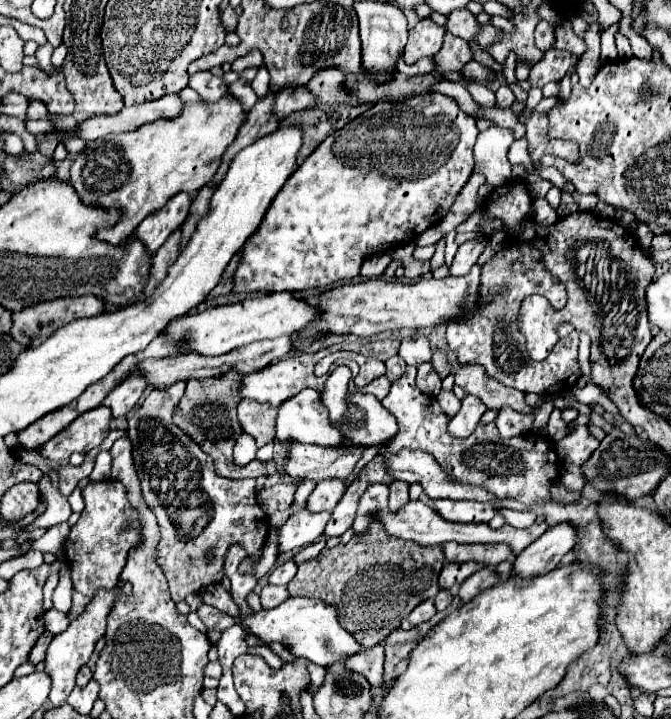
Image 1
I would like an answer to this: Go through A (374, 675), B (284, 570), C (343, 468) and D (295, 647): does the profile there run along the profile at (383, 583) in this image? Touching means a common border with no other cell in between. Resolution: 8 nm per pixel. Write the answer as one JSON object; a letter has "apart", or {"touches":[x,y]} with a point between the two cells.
{"A":{"touches":[371,646]},"B":{"touches":[294,576]},"C":"apart","D":{"touches":[336,615]}}

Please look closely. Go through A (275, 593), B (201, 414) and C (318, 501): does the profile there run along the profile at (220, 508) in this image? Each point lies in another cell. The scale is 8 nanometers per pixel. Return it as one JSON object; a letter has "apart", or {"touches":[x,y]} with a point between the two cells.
{"A":"apart","B":{"touches":[200,446]},"C":"apart"}

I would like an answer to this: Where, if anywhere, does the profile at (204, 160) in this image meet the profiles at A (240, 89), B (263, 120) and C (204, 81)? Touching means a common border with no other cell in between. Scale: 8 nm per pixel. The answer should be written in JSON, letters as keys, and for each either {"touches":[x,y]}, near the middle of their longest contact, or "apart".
{"A":{"touches":[239,102]},"B":{"touches":[227,147]},"C":{"touches":[217,101]}}

